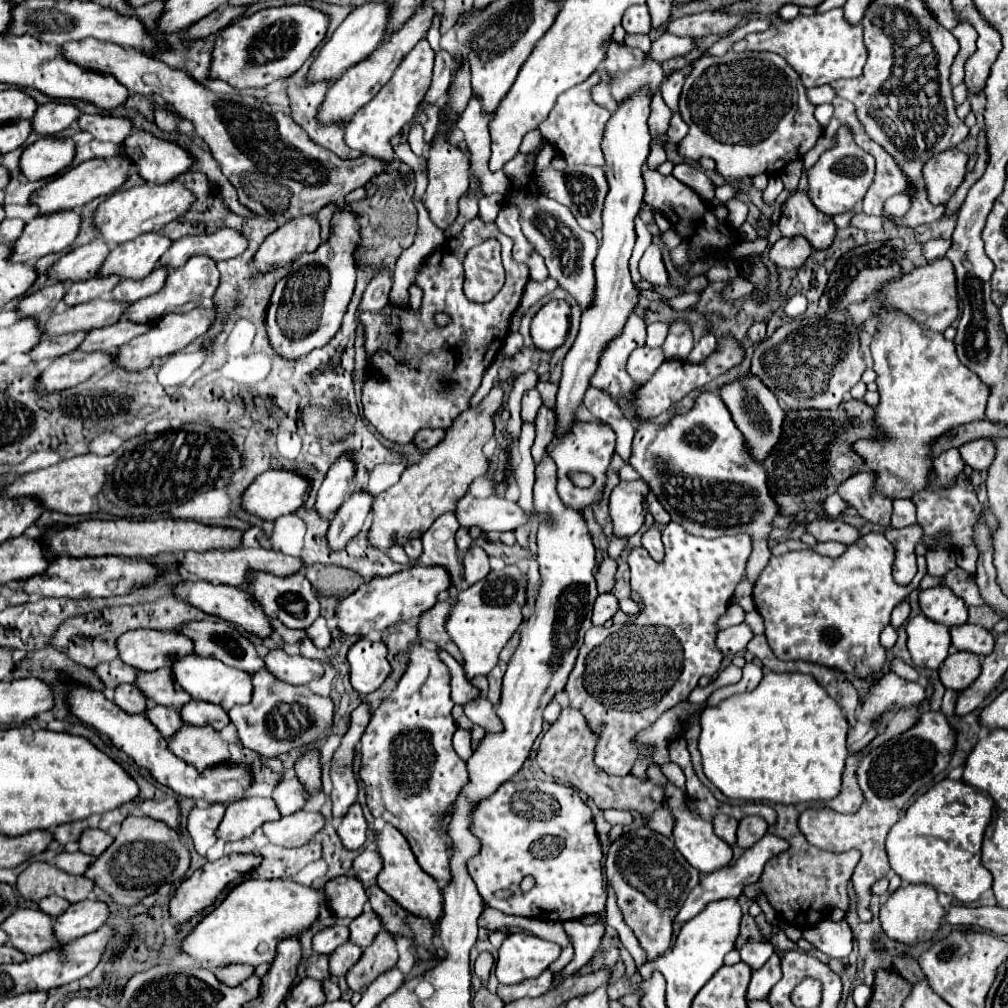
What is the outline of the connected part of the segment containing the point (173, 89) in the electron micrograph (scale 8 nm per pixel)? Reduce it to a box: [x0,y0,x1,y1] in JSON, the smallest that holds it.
[62,40,390,224]

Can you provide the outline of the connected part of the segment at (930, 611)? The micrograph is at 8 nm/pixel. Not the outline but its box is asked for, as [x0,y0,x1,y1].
[918,586,968,626]

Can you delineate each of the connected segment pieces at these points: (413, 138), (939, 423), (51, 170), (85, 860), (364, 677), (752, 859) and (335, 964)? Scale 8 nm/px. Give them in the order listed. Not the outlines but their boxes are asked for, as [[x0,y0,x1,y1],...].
[[408,126,424,156],[854,310,990,500],[20,136,76,180],[56,852,96,874],[348,638,392,696],[674,834,790,924],[330,942,362,976]]

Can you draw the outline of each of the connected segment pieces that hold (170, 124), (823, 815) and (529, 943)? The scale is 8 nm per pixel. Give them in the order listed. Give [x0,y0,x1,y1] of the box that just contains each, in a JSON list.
[[156,110,176,130],[800,712,954,922],[496,932,562,984]]

